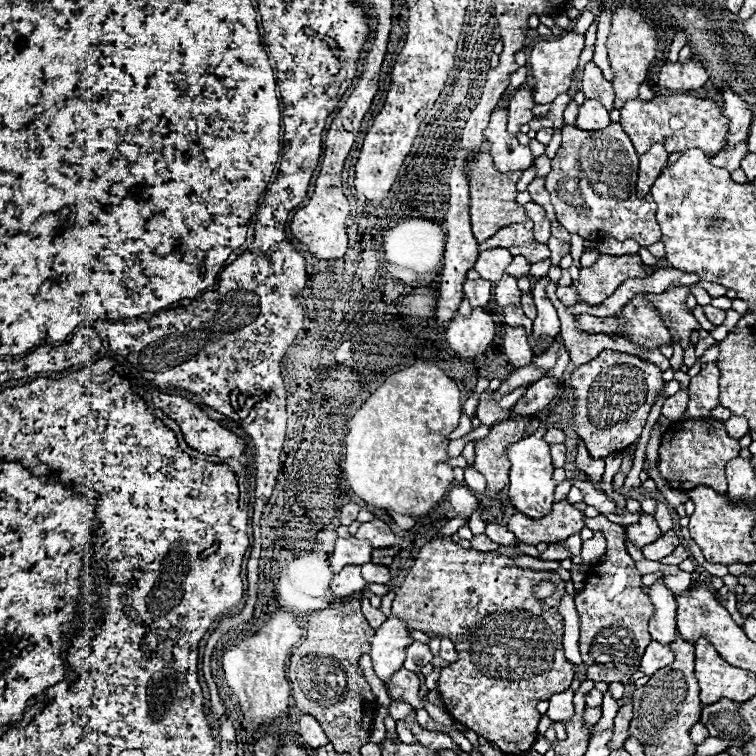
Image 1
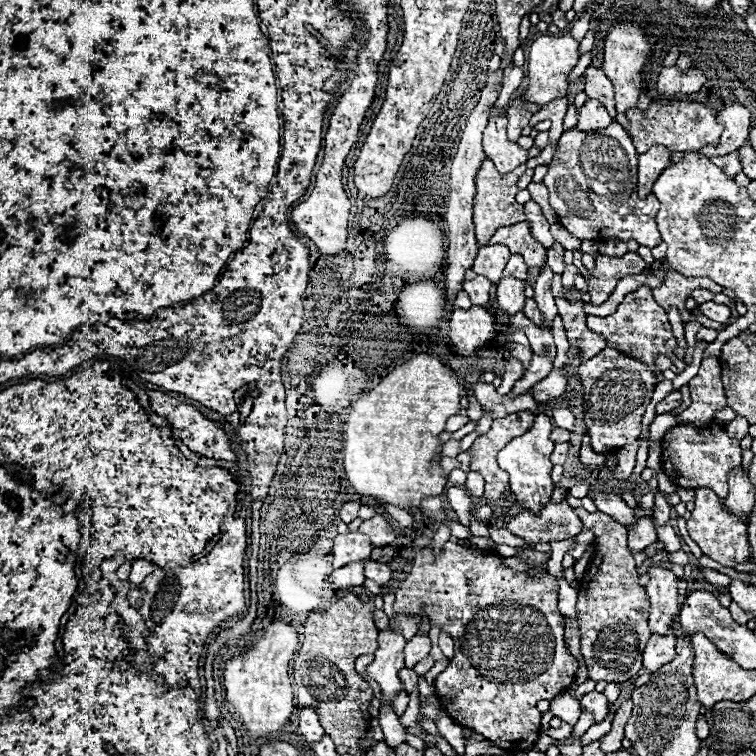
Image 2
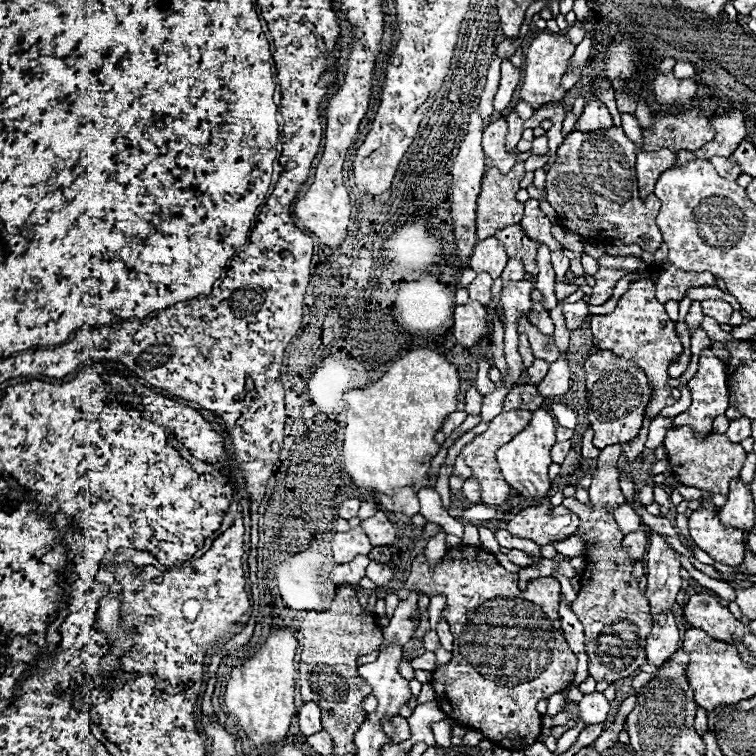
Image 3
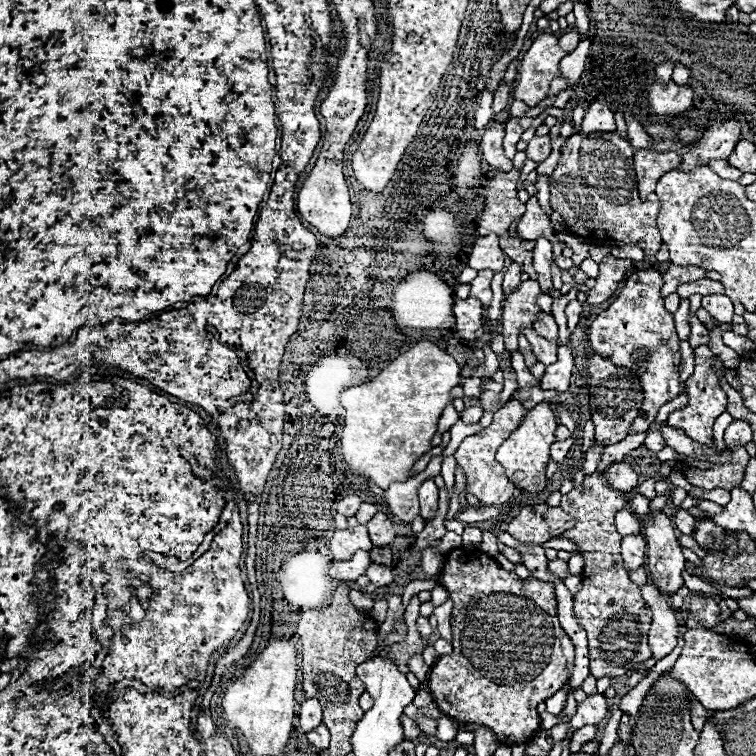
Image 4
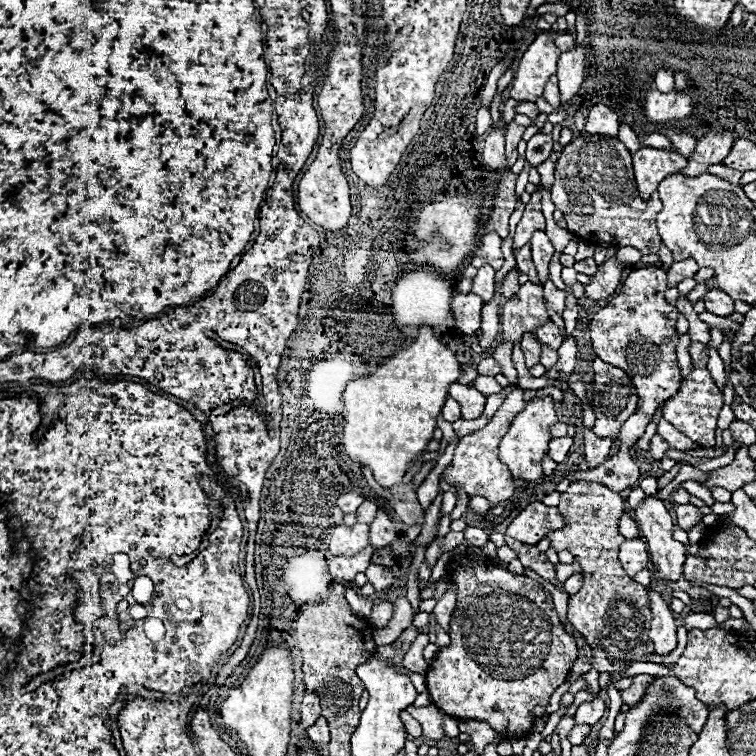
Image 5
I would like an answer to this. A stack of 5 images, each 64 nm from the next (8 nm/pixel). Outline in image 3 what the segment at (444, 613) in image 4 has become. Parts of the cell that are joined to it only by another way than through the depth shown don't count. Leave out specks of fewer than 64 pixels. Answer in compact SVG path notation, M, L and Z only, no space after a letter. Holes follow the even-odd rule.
M440 620L440 624L438 624L438 638L440 638L440 644L442 644L442 648L444 650L452 650L452 634L450 634L450 630L448 630L448 624L446 624L446 620Z

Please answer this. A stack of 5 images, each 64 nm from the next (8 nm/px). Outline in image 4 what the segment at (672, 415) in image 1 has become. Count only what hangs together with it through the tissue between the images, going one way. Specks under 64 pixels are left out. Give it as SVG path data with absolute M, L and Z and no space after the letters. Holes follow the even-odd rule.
M642 270L630 274L618 298L604 312L600 312L590 326L590 342L594 352L610 356L614 364L634 370L642 380L646 398L640 416L632 424L634 434L646 432L648 426L654 422L658 410L680 394L676 370L682 360L680 340L674 330L674 318L664 308L660 288L662 288L662 274L658 270Z

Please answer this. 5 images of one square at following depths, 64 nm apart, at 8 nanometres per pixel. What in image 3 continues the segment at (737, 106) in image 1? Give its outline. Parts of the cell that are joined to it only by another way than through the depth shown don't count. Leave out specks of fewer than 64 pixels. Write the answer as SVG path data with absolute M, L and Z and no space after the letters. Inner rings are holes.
M734 110L714 118L712 126L716 130L714 140L706 142L704 148L694 150L694 152L676 152L674 166L682 166L694 158L708 160L712 156L730 156L738 148L738 142L746 140L746 136L748 136L744 118L734 118Z

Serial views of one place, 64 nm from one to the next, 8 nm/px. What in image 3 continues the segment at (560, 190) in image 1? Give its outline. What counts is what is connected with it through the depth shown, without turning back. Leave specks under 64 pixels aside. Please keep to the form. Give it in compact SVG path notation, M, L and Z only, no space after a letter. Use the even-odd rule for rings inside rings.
M614 126L594 132L570 132L564 136L556 152L556 160L546 174L546 200L558 214L558 220L572 234L584 238L616 238L624 244L636 242L648 252L656 252L662 244L662 234L656 226L660 202L654 194L646 200L638 198L634 178L634 162L638 148Z

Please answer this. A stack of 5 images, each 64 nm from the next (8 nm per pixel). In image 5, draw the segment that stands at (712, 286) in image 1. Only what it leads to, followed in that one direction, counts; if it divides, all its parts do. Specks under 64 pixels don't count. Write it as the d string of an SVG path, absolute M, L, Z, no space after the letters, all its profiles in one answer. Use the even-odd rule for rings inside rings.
M686 258L686 260L682 260L682 262L674 262L674 264L668 268L668 288L678 286L682 280L694 278L698 270L700 270L700 268L698 268L698 264L696 264L692 258Z

